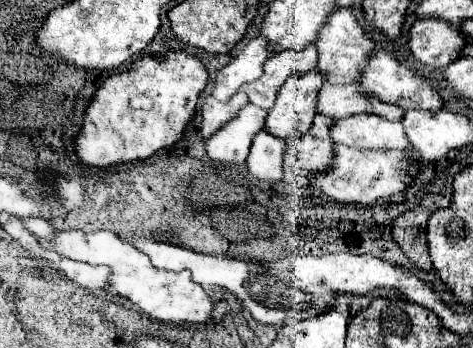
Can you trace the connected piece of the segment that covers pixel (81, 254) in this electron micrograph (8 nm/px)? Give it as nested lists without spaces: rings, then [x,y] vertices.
[[[55,231],[51,239],[41,239],[35,235],[35,239],[47,247],[57,251],[59,255],[91,265],[107,265],[111,269],[109,285],[125,299],[131,299],[141,311],[151,315],[159,321],[189,321],[189,323],[203,323],[209,319],[209,313],[213,309],[211,297],[205,293],[205,289],[191,281],[189,271],[169,273],[153,267],[151,259],[137,251],[135,247],[121,243],[121,239],[111,231],[95,231],[95,233],[83,233],[83,231]]]

